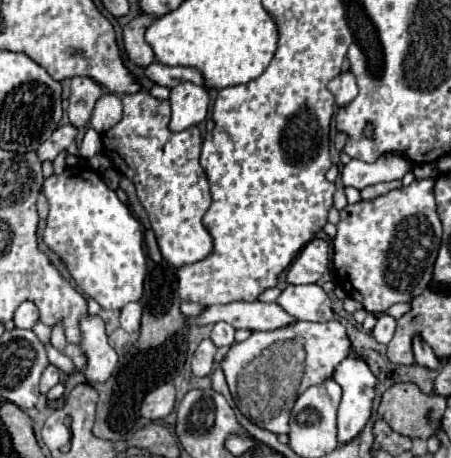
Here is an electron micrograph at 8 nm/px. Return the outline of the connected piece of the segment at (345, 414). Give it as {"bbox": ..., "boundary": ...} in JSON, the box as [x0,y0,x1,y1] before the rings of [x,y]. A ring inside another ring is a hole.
{"bbox":[333,354,377,442],"boundary":[[[349,354],[335,368],[333,380],[343,388],[343,398],[337,412],[339,442],[349,442],[359,436],[371,418],[377,378],[363,358]]]}

